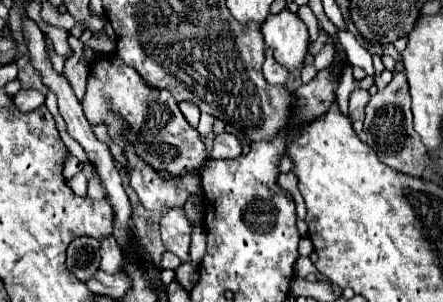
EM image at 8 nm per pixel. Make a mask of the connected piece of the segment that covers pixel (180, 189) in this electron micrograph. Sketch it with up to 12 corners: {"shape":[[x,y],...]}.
{"shape":[[132,151],[130,185],[150,213],[182,209],[188,196],[202,192],[199,176],[164,179]]}

